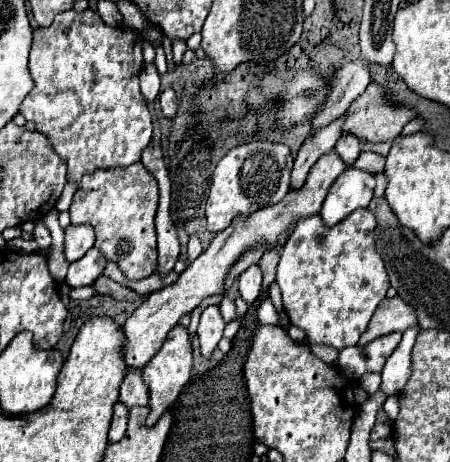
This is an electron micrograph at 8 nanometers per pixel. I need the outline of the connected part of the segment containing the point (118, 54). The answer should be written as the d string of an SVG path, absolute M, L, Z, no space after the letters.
M86 9L82 13L64 11L56 15L50 27L38 27L32 31L32 49L28 69L34 79L34 89L22 101L20 113L26 121L36 125L36 131L46 135L52 149L66 163L66 181L80 187L84 175L98 169L118 169L140 161L142 151L152 139L152 119L144 97L138 87L138 75L142 71L142 39L138 31L120 31L102 21L102 17Z

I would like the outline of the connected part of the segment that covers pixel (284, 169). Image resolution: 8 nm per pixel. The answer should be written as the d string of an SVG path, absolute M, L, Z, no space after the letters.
M250 141L230 149L214 169L210 193L206 199L206 221L212 233L224 231L236 215L252 213L256 209L276 205L290 191L292 171L290 149L282 143Z

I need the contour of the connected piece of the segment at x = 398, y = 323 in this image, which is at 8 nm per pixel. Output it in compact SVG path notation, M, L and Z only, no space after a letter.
M398 295L392 299L384 299L380 303L380 307L376 309L374 317L370 319L368 329L364 331L364 335L360 337L358 345L364 345L376 337L400 331L404 333L408 327L418 327L418 317L416 311Z

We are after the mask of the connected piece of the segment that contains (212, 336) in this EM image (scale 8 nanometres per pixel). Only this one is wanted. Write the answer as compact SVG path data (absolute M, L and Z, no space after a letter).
M210 305L204 309L198 325L198 339L200 339L200 351L204 357L210 357L216 349L218 341L222 339L222 331L226 327L226 321L220 315L220 309L216 305Z

